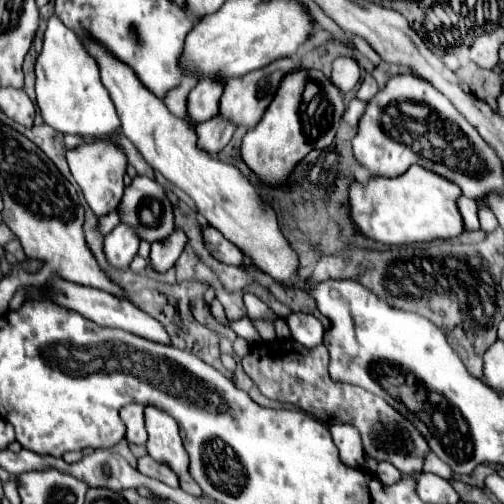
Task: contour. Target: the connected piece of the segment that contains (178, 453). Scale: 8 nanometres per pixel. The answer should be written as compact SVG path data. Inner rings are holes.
M147 406L145 410L145 424L149 432L147 440L147 452L153 460L167 464L175 474L181 478L181 488L189 492L191 496L203 496L203 490L199 490L199 484L191 480L191 474L187 472L189 456L183 448L183 440L179 436L179 426L175 418L171 418L167 412Z

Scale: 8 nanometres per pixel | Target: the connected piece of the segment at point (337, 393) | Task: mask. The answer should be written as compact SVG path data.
M277 338L273 342L257 342L251 344L251 350L245 358L241 358L243 370L257 384L263 396L291 404L327 426L333 424L351 424L361 432L361 444L365 456L377 462L391 462L401 474L421 474L423 462L427 458L429 444L417 432L417 428L401 416L393 406L389 406L383 398L349 384L337 384L329 378L327 364L329 352L323 344L315 348L305 348L293 338Z

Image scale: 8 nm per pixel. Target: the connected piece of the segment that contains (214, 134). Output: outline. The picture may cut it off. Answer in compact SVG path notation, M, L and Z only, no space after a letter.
M215 114L211 120L205 120L195 128L199 136L199 148L203 148L211 156L217 156L229 144L235 128L237 128L235 124Z

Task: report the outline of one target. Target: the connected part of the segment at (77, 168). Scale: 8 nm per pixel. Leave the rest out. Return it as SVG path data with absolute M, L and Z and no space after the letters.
M111 140L87 142L87 144L81 144L73 150L67 150L67 162L69 162L69 168L71 168L75 182L83 190L87 204L91 206L91 210L97 216L109 214L111 210L117 208L117 204L121 202L121 196L123 196L123 190L125 190L123 176L125 176L125 168L127 168L127 156L121 146L117 146Z

